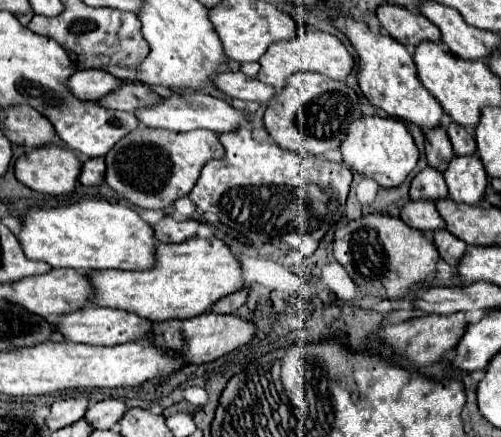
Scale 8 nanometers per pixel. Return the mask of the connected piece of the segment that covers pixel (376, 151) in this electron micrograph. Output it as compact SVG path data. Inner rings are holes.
M377 115L351 121L339 149L343 155L343 163L349 169L375 179L381 187L397 187L399 183L403 183L405 177L415 169L419 159L419 151L407 127L397 119L385 119Z

